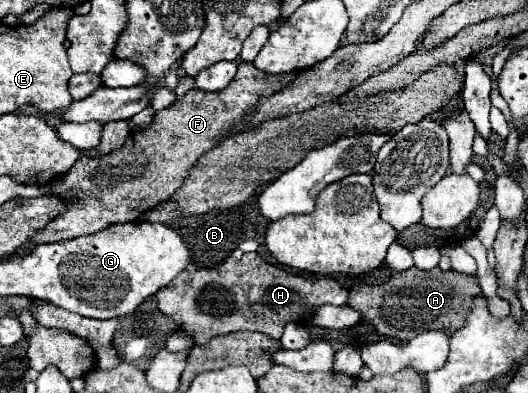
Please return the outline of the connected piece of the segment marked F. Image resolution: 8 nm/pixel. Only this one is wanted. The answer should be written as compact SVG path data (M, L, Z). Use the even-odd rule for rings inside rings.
M238 63L238 71L236 77L228 83L226 89L222 91L188 91L182 99L176 99L168 109L164 109L162 113L156 113L152 125L144 131L138 133L130 133L130 137L126 139L126 143L116 149L114 153L108 153L104 157L80 157L74 163L74 169L70 169L70 173L66 173L62 177L62 181L54 187L54 191L50 195L58 195L62 199L68 199L68 209L64 215L56 217L54 221L50 221L50 225L42 231L38 231L34 235L34 243L54 243L54 241L64 241L64 239L74 239L74 237L82 237L82 235L92 235L100 229L106 229L108 225L114 223L128 223L128 221L136 221L144 211L156 207L158 203L168 201L176 189L182 185L186 173L190 171L190 167L194 167L194 163L212 147L220 145L220 141L224 139L224 133L236 123L244 119L244 113L248 113L250 109L256 107L256 101L262 95L272 95L278 89L290 85L290 81L294 79L294 73L288 75L268 75L258 71L252 63Z

